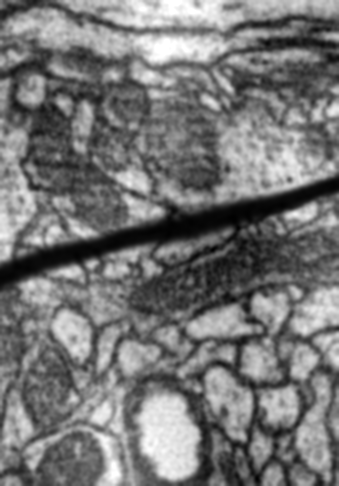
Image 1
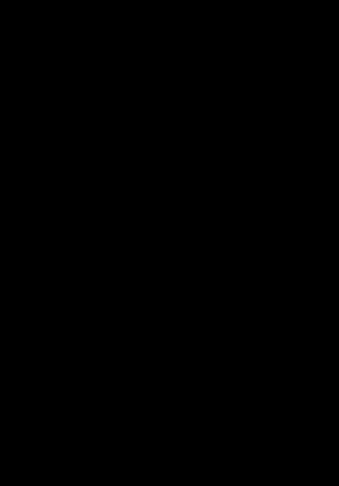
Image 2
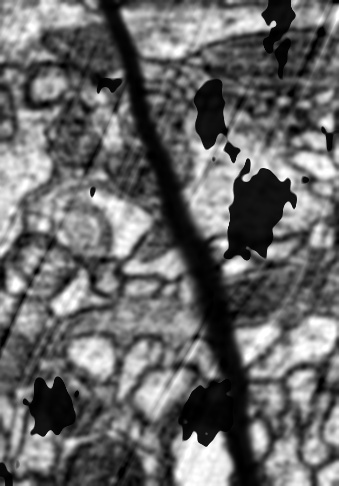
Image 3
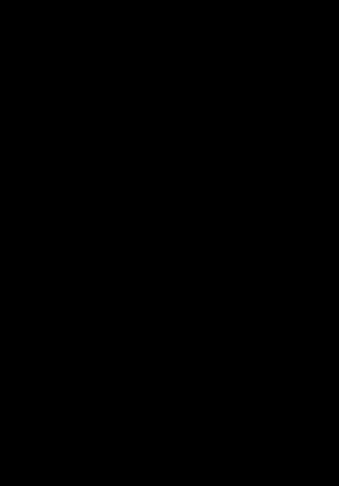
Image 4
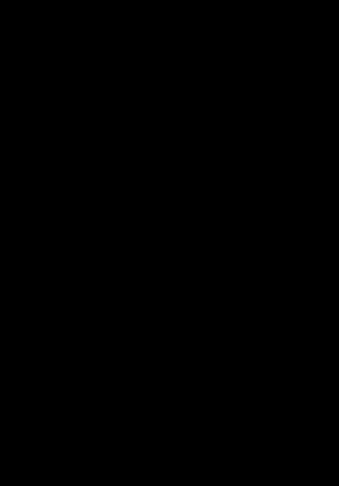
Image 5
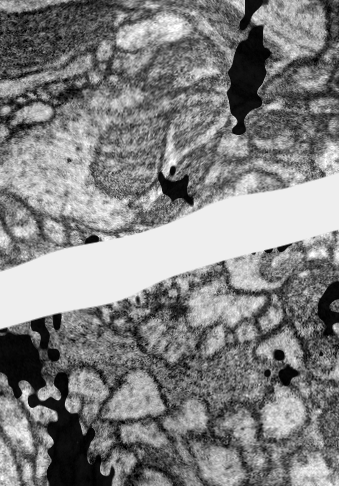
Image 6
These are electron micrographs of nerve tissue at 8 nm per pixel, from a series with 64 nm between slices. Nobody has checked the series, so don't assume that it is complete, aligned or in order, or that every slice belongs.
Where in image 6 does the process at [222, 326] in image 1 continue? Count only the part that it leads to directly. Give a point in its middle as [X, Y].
[136, 397]

